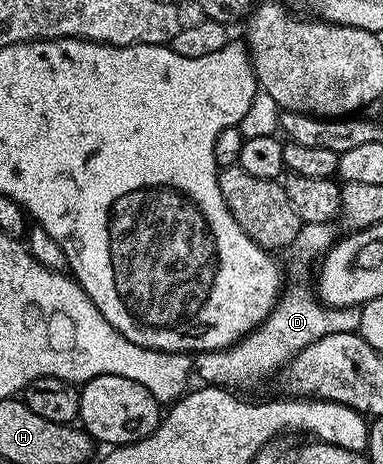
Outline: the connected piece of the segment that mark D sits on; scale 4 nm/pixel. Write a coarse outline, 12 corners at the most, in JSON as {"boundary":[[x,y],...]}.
{"boundary":[[286,288],[234,346],[200,351],[200,382],[257,386],[314,341],[358,332],[360,306]]}

